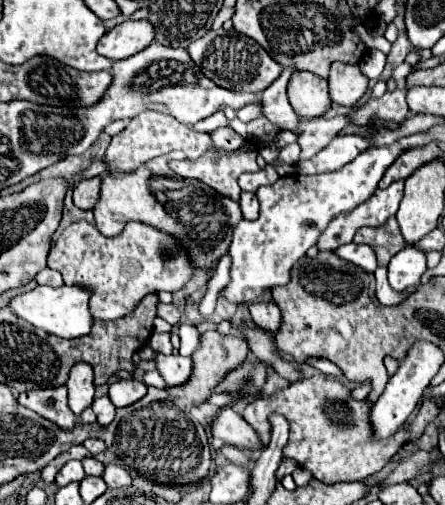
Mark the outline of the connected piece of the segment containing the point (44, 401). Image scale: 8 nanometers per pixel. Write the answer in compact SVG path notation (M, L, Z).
M67 386L21 392L19 404L41 414L43 418L59 424L59 428L73 428L75 426L75 414L67 406Z

